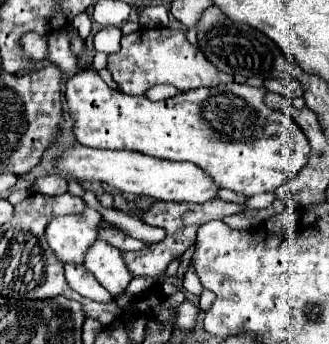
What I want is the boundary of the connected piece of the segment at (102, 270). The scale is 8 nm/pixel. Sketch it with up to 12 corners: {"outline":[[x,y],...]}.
{"outline":[[97,240],[85,268],[113,296],[125,294],[131,272],[121,252]]}

